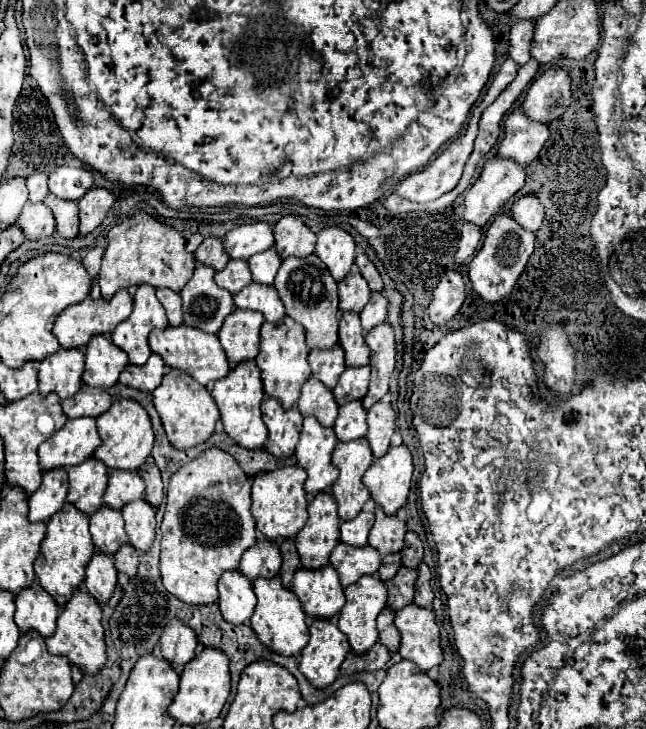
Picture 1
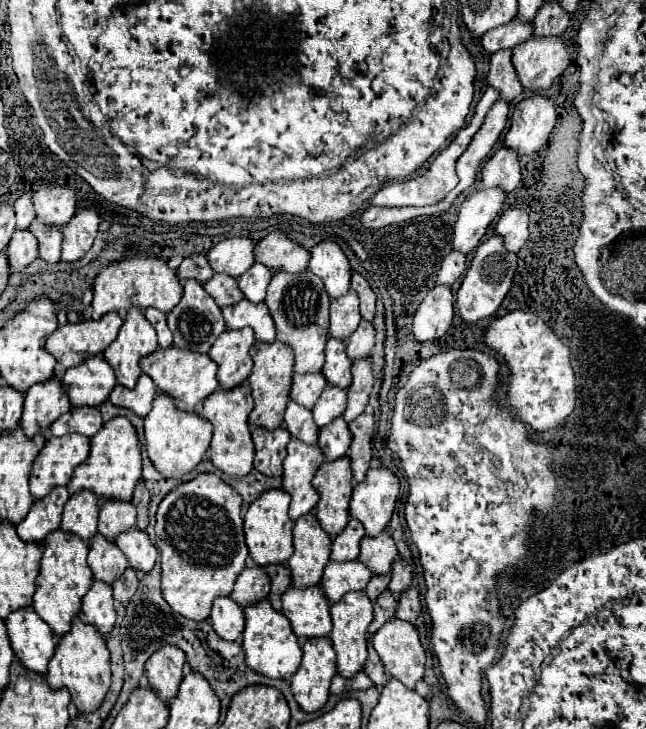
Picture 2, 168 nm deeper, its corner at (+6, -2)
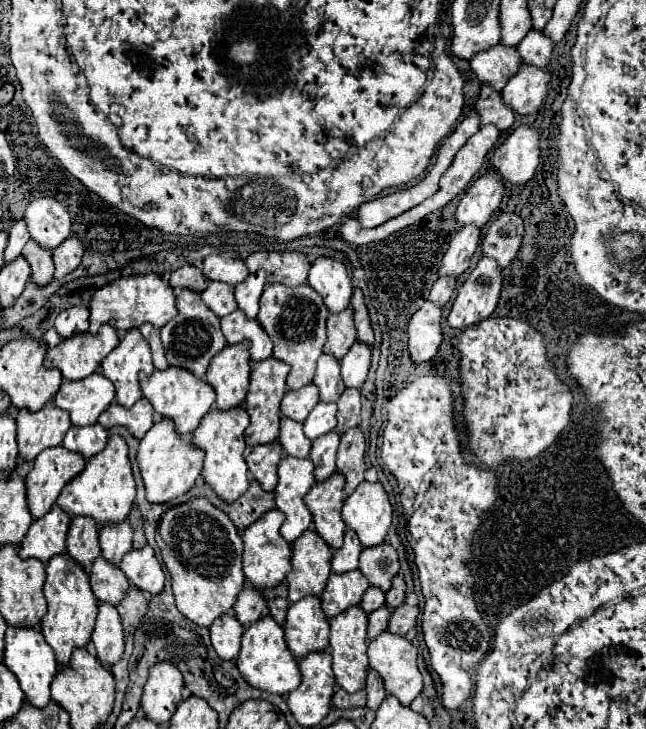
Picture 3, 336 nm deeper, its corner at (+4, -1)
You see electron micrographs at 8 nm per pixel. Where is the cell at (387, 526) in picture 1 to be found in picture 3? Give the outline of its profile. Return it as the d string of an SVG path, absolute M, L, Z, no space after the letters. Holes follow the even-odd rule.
M390 543L366 547L366 549L362 549L358 569L364 573L364 577L370 581L370 585L376 585L376 587L388 591L392 585L392 577L400 571L398 553Z

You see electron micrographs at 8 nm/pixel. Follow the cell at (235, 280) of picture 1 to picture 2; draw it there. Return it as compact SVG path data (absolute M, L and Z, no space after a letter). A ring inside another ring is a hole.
M214 274L206 284L204 290L218 302L220 308L232 306L242 300L242 292L238 290L236 278L230 278L228 274Z

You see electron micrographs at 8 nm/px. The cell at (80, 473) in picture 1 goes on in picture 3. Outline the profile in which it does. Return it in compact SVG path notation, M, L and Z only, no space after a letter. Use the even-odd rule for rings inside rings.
M76 517L76 521L70 521L66 551L74 561L88 569L100 555L96 525L92 525L92 521L88 521L86 517Z

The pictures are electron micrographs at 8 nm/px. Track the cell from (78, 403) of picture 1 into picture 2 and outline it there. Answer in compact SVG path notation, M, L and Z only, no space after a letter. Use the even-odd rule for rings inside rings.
M72 408L72 410L66 412L62 418L58 418L58 422L54 422L52 434L54 434L54 436L64 436L64 434L78 432L78 434L84 434L84 436L92 438L100 428L102 428L100 410Z

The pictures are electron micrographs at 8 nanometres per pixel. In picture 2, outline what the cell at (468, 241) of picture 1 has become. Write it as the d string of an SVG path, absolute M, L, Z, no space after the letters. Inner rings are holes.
M448 254L444 260L442 260L442 266L438 270L438 278L436 278L436 284L442 284L442 286L454 286L458 282L458 278L464 274L466 270L466 256L464 254Z

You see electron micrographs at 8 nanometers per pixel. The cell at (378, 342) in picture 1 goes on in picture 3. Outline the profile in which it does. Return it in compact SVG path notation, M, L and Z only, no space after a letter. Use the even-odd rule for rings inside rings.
M346 389L342 397L338 399L338 425L336 431L344 435L350 427L356 427L360 423L360 405L362 405L360 389Z

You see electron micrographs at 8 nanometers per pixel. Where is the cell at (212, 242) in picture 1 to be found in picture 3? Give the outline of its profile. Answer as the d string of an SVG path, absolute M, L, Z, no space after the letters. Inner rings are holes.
M184 265L180 269L176 269L168 281L174 289L176 287L188 287L188 289L194 289L196 293L202 293L206 287L208 287L208 277L204 277L202 269L194 267L194 265Z

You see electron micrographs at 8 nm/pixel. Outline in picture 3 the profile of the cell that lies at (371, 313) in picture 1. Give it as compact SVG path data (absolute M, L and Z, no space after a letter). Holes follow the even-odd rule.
M358 341L348 349L348 353L342 357L342 381L346 387L362 387L368 369L370 369L370 345L360 345Z

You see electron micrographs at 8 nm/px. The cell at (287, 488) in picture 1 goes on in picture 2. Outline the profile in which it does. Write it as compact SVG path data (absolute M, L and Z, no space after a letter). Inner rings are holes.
M270 490L270 492L262 494L262 498L258 498L258 502L252 502L244 514L246 546L248 546L250 558L260 568L264 568L268 564L286 564L290 560L290 556L294 554L294 546L292 546L294 522L288 520L288 504L290 504L290 494L282 494L280 490Z

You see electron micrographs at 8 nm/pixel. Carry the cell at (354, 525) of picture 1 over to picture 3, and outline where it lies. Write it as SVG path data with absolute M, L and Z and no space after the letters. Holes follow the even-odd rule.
M348 529L344 533L344 545L340 549L336 549L336 553L332 557L332 571L334 573L346 573L346 571L358 569L360 551L362 551L362 545L360 545L356 533L352 533Z

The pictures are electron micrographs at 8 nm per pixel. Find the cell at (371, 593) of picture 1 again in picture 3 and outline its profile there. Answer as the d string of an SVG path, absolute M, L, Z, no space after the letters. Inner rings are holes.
M352 605L344 613L330 619L330 653L334 657L332 669L336 675L336 683L348 693L356 693L366 683L366 669L368 669L366 625L368 615L364 613L364 609L360 609L360 605Z

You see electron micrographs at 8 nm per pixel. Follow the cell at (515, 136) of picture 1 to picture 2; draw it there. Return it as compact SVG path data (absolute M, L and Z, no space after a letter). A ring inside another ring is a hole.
M498 150L482 168L480 188L498 186L510 194L520 184L520 158L510 150Z

